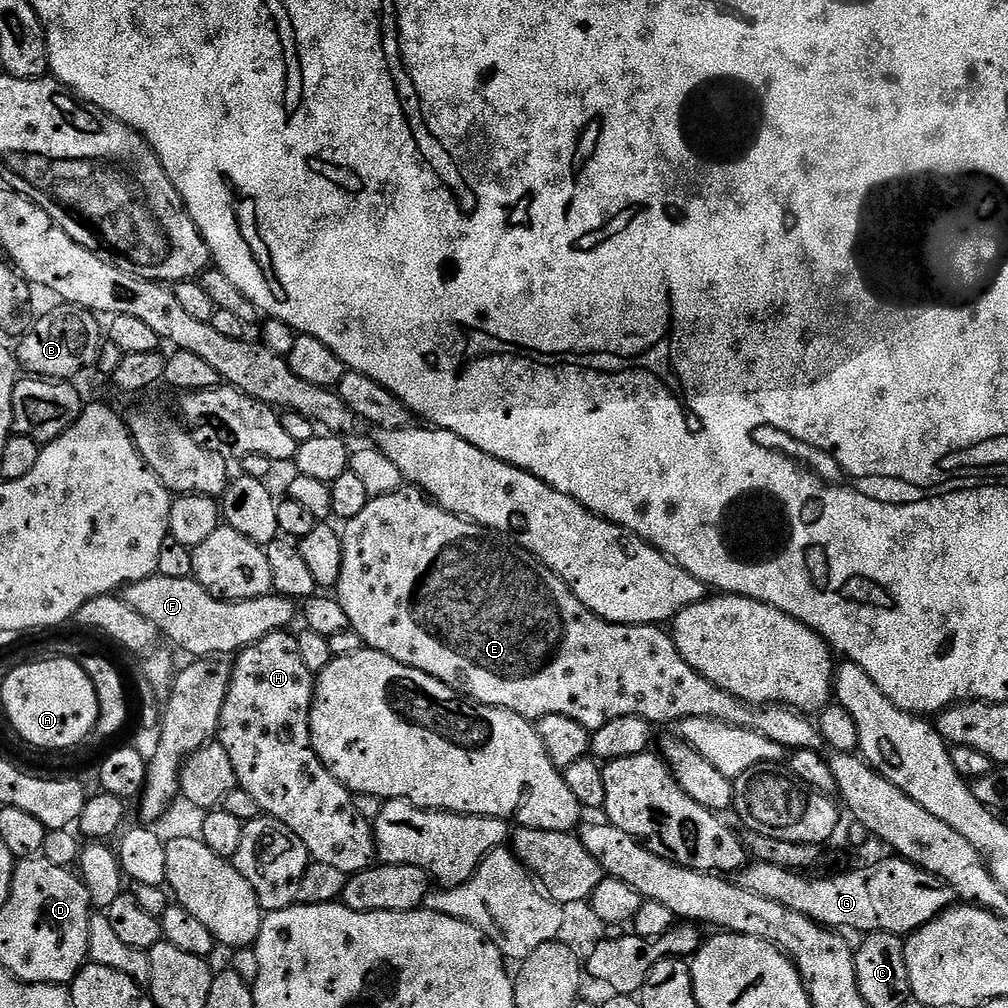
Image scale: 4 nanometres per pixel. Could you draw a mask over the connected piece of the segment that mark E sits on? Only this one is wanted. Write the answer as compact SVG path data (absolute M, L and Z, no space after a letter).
M405 486L385 496L371 497L366 510L362 510L358 518L349 520L343 525L340 541L342 558L334 595L342 610L346 610L349 629L360 635L359 643L373 648L375 652L394 658L394 662L402 662L406 666L417 668L438 678L446 686L450 686L455 692L477 704L484 704L488 708L505 708L533 722L542 719L546 714L562 714L566 718L574 718L574 722L589 730L600 728L606 722L614 722L614 718L627 716L640 716L653 726L664 724L667 720L679 722L688 720L692 716L701 716L707 720L721 720L722 723L735 728L751 728L752 731L770 738L770 742L778 742L786 750L802 748L816 750L821 747L819 727L813 721L811 724L808 721L811 719L807 715L787 706L753 707L751 704L743 704L740 700L735 700L733 696L726 694L706 678L702 678L684 661L682 654L678 654L671 635L663 627L655 624L612 624L601 616L595 616L585 604L574 598L574 594L568 589L566 582L562 582L562 578L558 578L525 548L519 548L517 544L490 528L483 528L480 524L474 524L462 516L455 516L442 510L415 486Z

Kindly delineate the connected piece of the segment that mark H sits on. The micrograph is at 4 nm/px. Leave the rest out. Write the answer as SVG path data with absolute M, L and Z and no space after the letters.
M288 630L271 632L271 634L264 636L258 642L254 642L250 647L241 648L235 660L236 665L233 663L230 668L232 681L228 687L228 693L224 699L222 714L220 715L218 742L224 747L226 754L230 754L230 766L234 766L234 774L236 775L238 787L246 790L246 794L250 794L250 798L254 798L254 802L258 802L263 815L273 816L278 822L282 822L290 830L294 830L294 834L298 834L298 838L302 838L302 846L306 846L309 857L315 863L322 866L335 866L337 870L342 870L349 874L373 867L378 860L373 825L366 818L362 818L362 814L358 814L358 809L354 807L354 802L352 801L353 793L348 791L345 784L340 784L338 778L334 778L329 774L326 766L317 758L316 752L312 748L312 735L310 734L310 722L308 719L310 718L310 710L312 709L314 673L306 670L306 665L302 662L302 654L298 651L298 642L295 635Z

